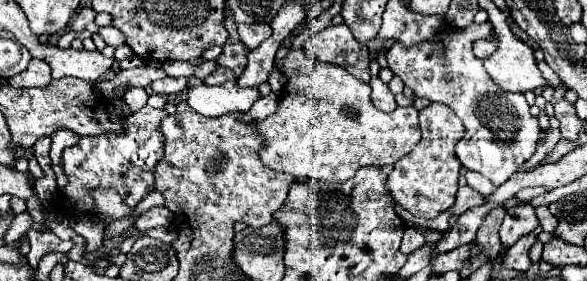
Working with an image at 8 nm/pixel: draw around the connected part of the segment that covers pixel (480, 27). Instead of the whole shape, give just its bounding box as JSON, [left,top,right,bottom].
[387,24,541,186]

